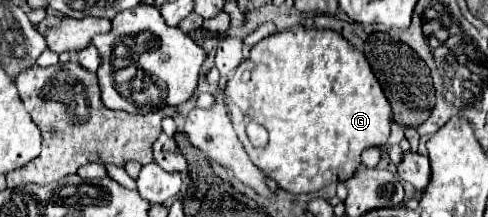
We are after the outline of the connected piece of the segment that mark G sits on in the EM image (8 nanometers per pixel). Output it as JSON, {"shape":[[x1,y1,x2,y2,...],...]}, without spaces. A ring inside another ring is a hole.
{"shape":[[298,26,260,40,228,80,224,102,250,160,274,178,280,188,292,194,318,192,326,184,348,180,360,166,362,150,368,146,384,146,390,136,388,114,392,118,392,110,380,82,376,80,366,56,334,30],[250,122,268,130,270,138,264,148,256,148,248,140,246,126]]}

